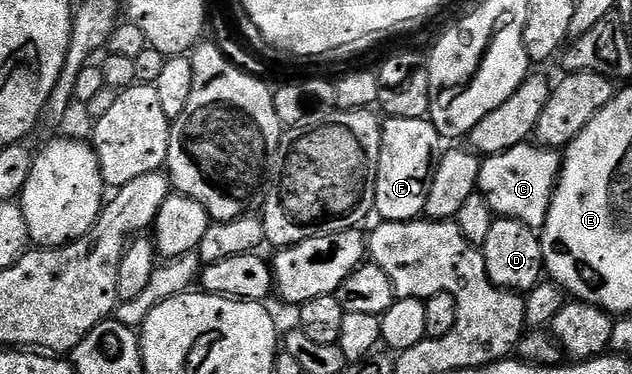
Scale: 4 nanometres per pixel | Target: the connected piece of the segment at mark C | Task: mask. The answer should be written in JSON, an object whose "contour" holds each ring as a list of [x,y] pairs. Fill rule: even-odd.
{"contour":[[[535,143],[510,147],[510,151],[502,151],[498,155],[481,160],[476,188],[497,218],[509,217],[539,231],[544,228],[546,215],[550,211],[561,164],[562,157],[559,152],[545,149]]]}

